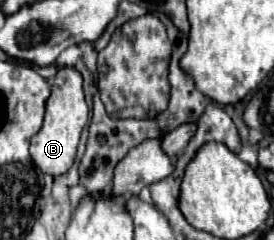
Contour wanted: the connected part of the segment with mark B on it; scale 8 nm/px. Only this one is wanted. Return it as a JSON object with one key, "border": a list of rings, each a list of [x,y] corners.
{"border":[[[75,68],[59,70],[57,76],[53,78],[51,86],[53,86],[53,90],[47,100],[43,128],[31,138],[31,158],[41,168],[43,174],[49,174],[55,178],[55,176],[65,174],[75,162],[81,132],[89,122],[89,106],[85,102],[81,74]]]}

